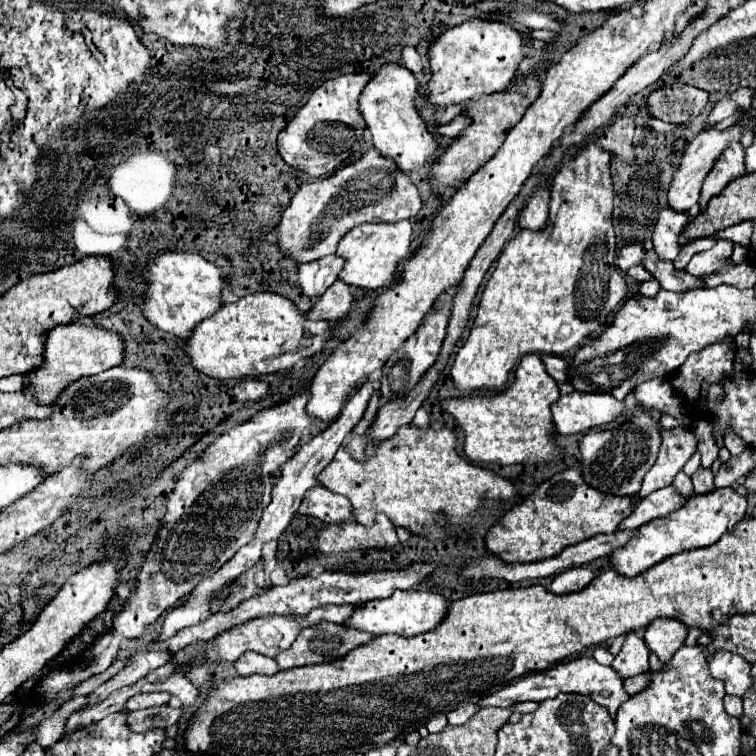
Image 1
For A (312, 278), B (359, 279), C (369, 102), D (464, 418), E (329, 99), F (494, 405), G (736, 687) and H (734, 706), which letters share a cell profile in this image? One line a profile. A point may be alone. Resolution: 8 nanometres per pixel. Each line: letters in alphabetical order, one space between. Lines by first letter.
A
B
C
D F
E
G
H

